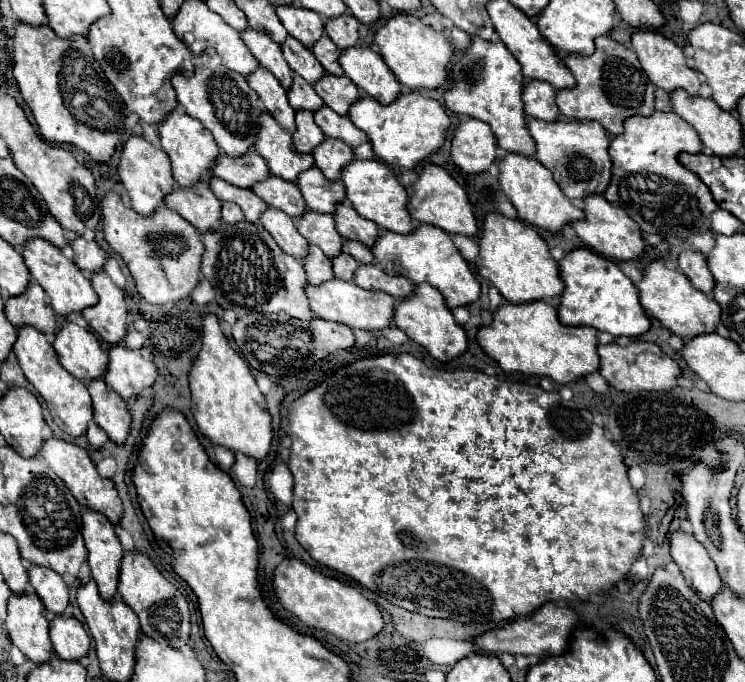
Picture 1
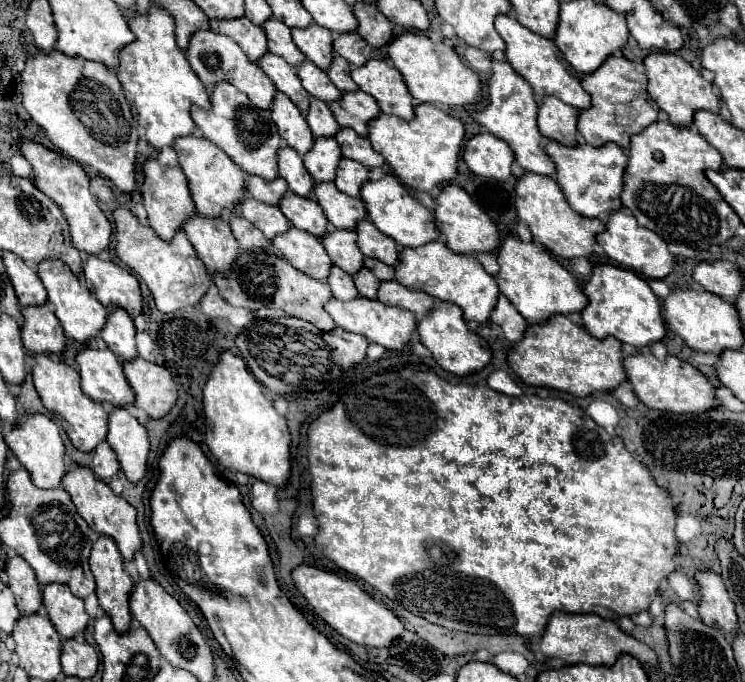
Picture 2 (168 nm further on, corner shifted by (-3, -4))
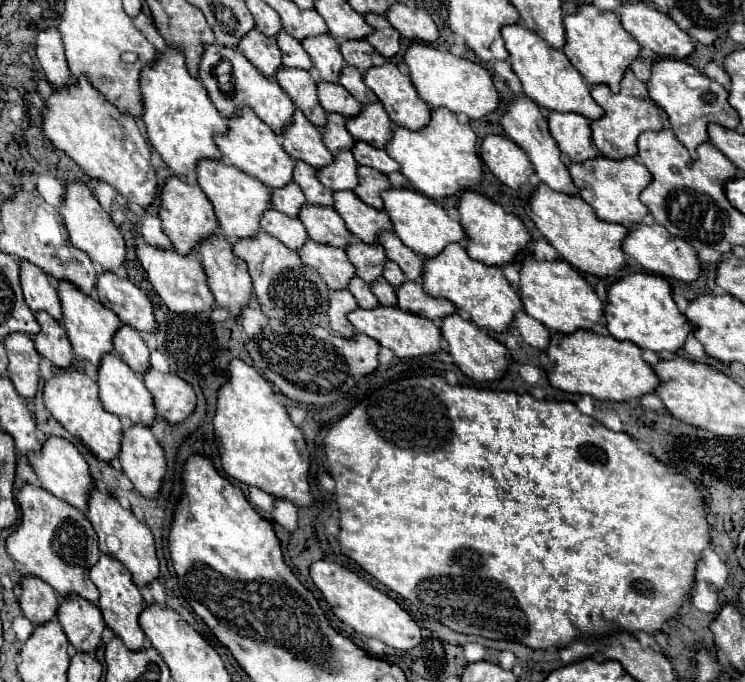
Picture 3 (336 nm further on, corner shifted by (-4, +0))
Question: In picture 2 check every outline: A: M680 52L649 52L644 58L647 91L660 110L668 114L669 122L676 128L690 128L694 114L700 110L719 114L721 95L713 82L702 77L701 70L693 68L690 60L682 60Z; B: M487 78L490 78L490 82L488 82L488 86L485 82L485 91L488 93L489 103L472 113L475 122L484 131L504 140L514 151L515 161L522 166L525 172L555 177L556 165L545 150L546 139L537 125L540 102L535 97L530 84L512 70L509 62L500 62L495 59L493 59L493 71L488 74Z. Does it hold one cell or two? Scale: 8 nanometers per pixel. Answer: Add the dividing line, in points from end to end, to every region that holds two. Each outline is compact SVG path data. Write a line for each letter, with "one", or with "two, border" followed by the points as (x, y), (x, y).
A: one
B: one

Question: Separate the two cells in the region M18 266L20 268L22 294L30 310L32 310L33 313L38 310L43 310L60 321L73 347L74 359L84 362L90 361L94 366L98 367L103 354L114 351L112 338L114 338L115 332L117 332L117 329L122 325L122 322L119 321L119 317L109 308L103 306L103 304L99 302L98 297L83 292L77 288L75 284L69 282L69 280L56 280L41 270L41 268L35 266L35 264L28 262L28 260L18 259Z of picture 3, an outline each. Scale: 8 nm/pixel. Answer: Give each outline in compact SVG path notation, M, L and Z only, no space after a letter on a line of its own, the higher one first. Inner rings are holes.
M18 259L18 266L22 294L30 310L33 313L43 310L60 321L62 309L57 295L56 279L28 260Z
M56 280L56 289L62 309L60 323L73 347L74 359L90 361L98 367L103 354L114 351L112 338L122 322L113 311L99 302L98 297L83 292L69 280Z

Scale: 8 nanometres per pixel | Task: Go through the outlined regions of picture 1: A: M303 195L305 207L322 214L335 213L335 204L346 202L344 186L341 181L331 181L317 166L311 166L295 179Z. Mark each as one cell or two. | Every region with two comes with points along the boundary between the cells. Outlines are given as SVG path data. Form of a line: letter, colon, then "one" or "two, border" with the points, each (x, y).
A: one

